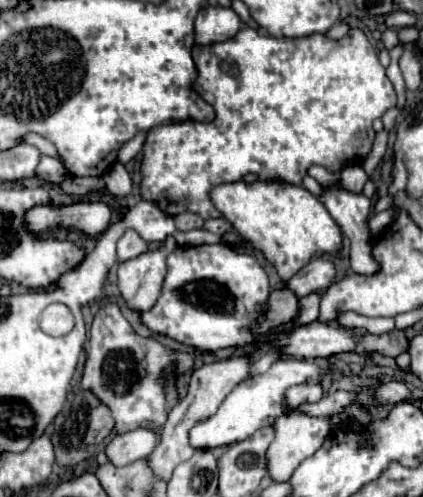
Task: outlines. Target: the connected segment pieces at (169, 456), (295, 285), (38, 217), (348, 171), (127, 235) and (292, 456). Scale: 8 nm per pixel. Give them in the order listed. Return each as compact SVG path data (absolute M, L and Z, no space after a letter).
M230 357L230 359L224 359L224 361L216 361L216 363L210 363L210 365L202 365L200 369L194 369L190 389L188 389L186 397L170 411L168 421L162 427L162 433L160 433L160 443L156 445L156 451L152 451L152 455L148 457L148 463L152 463L152 471L156 471L156 475L160 475L160 479L168 481L172 477L174 467L184 463L186 459L190 459L194 455L196 449L188 443L190 429L196 423L212 417L216 413L216 409L220 407L224 397L240 381L244 381L248 377L248 369L250 369L250 361L246 357Z
M312 259L290 281L286 281L286 289L290 289L296 297L306 297L314 291L328 289L334 281L334 275L336 269L330 259Z
M80 201L76 205L60 207L60 205L42 205L34 207L28 211L26 221L30 225L30 231L36 235L46 235L48 229L56 227L68 227L68 229L78 229L86 235L98 235L104 229L108 229L112 211L108 205L96 201L96 203L86 203Z
M348 165L340 173L340 187L350 193L362 193L362 187L366 181L368 181L368 175L360 165Z
M126 229L124 235L118 239L118 261L120 263L134 259L136 255L142 255L144 251L148 251L148 243L134 229Z
M286 411L284 415L280 415L280 419L276 419L274 423L274 441L268 447L268 475L274 481L288 481L290 475L294 473L294 469L310 455L314 455L320 445L324 443L324 439L330 433L330 419L328 417L312 417L306 415L302 411Z

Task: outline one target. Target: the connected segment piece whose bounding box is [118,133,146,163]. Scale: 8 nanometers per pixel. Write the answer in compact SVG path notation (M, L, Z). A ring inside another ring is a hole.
M138 133L134 139L130 139L128 143L124 143L118 151L118 161L120 163L128 163L130 159L134 159L140 151L142 151L142 143L144 143L144 133Z

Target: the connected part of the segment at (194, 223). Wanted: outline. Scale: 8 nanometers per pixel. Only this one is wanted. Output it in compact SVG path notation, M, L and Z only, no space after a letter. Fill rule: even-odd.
M182 213L182 215L174 217L174 223L176 223L178 231L190 231L190 229L200 229L204 219L194 213Z

